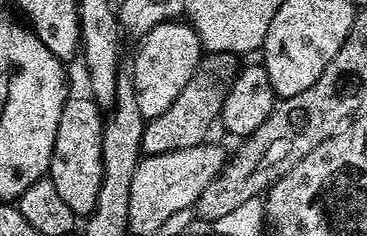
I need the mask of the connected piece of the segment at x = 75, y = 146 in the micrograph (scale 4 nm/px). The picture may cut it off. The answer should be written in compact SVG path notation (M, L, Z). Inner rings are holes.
M72 94L61 109L61 121L57 121L57 137L53 141L49 172L53 185L57 185L57 194L77 217L90 215L97 205L97 193L101 193L103 176L101 137L105 115L94 99L83 95Z

